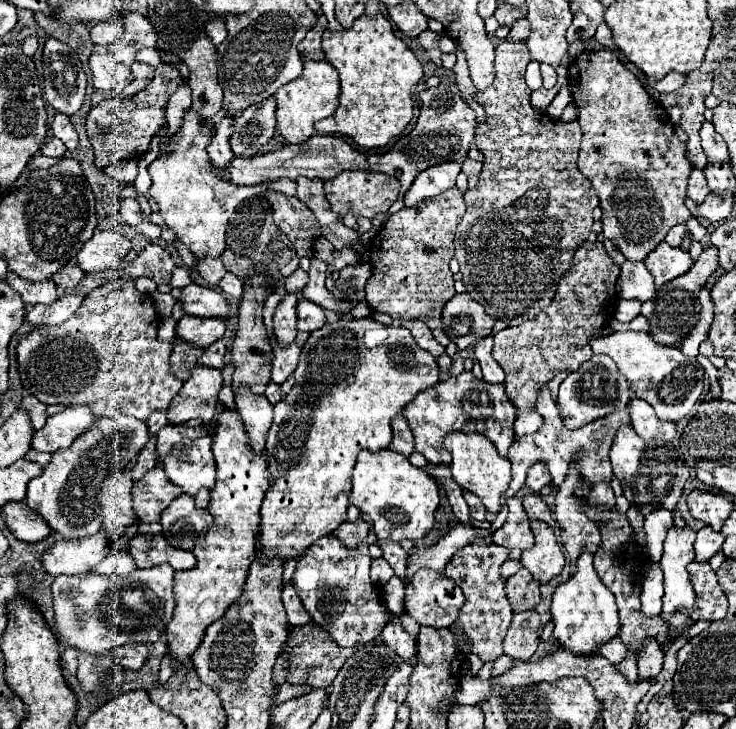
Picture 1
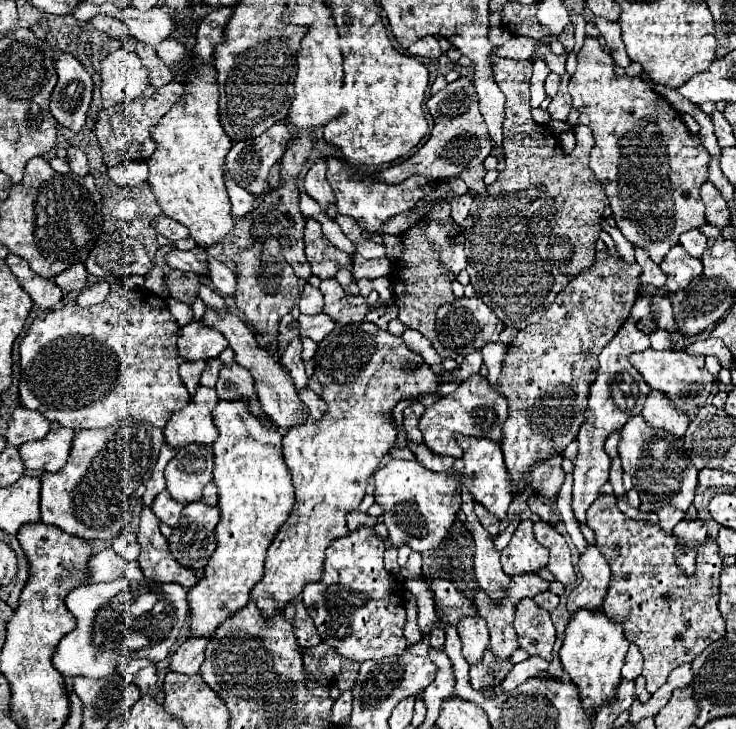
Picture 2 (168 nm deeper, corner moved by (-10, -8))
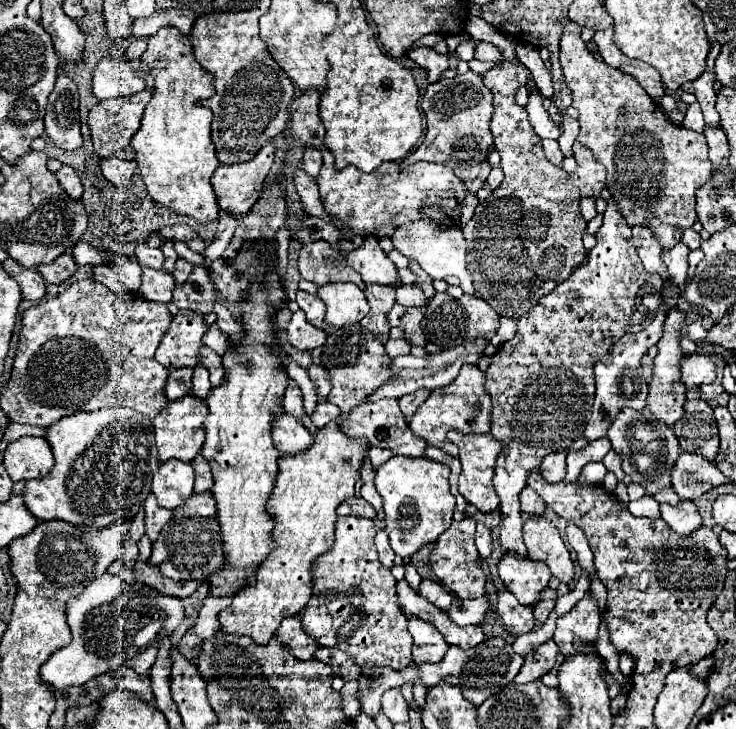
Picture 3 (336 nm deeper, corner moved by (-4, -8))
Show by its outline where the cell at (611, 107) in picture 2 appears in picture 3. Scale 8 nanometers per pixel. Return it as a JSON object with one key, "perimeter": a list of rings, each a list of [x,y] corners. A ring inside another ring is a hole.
{"perimeter":[[[566,24],[564,34],[560,38],[560,64],[564,70],[566,86],[572,92],[572,106],[578,110],[580,134],[578,140],[588,146],[596,158],[606,168],[606,188],[616,200],[618,210],[628,226],[648,224],[652,232],[656,232],[656,240],[660,240],[662,250],[676,246],[682,238],[682,232],[696,222],[694,212],[694,194],[696,190],[712,176],[712,164],[708,160],[708,144],[704,134],[688,130],[684,126],[676,126],[664,114],[664,110],[636,84],[636,80],[606,62],[594,58],[586,42],[580,36],[578,24]]]}

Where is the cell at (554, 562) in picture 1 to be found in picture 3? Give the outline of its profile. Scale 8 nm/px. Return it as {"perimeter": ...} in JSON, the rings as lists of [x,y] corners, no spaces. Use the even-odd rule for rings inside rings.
{"perimeter":[[[530,518],[524,524],[524,544],[528,556],[548,564],[550,572],[564,584],[574,578],[574,564],[568,548],[564,546],[560,532],[544,518]]]}

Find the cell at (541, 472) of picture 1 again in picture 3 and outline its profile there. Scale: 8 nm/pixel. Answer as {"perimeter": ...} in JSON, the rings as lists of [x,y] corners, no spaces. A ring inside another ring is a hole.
{"perimeter":[[[556,452],[556,454],[550,454],[542,460],[542,466],[540,466],[540,474],[544,476],[544,480],[548,482],[560,482],[566,474],[566,454],[564,452]]]}

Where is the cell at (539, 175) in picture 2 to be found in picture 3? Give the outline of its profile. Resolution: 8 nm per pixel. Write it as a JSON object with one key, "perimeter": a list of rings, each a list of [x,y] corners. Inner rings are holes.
{"perimeter":[[[506,60],[494,68],[490,68],[482,78],[484,84],[494,94],[494,116],[490,122],[490,130],[494,136],[494,146],[502,160],[504,180],[502,184],[490,192],[490,196],[482,202],[478,202],[474,216],[466,226],[462,228],[466,246],[468,246],[468,270],[474,280],[476,294],[486,300],[496,314],[520,320],[526,316],[534,304],[546,294],[550,294],[560,282],[564,282],[576,266],[580,266],[586,258],[586,248],[582,246],[582,236],[586,234],[586,220],[580,214],[580,200],[586,198],[600,198],[600,192],[606,186],[606,170],[594,160],[592,152],[580,144],[574,142],[574,158],[576,158],[576,172],[570,174],[562,170],[560,166],[554,166],[548,162],[548,158],[542,152],[542,140],[534,134],[526,108],[520,108],[516,104],[516,92],[520,86],[526,86],[530,76],[530,70],[516,60]]]}

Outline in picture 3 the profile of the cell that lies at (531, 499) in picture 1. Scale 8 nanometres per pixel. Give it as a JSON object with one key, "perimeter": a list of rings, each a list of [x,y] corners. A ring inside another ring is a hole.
{"perimeter":[[[528,486],[520,494],[520,506],[522,506],[522,512],[526,512],[530,516],[542,516],[544,510],[546,510],[544,500],[532,488],[528,488]]]}

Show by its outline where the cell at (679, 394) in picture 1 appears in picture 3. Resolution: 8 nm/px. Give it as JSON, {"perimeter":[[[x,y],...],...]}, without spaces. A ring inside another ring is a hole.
{"perimeter":[[[692,354],[680,360],[680,382],[690,390],[710,384],[716,378],[714,362],[704,354]]]}

